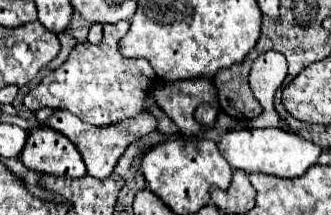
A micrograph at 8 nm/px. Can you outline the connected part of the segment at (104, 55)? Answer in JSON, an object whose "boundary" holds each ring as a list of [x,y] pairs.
{"boundary":[[[117,22],[117,24],[105,24],[105,34],[99,44],[79,42],[67,62],[47,74],[39,86],[35,86],[23,100],[23,104],[29,110],[41,110],[41,108],[55,108],[55,110],[69,110],[77,118],[81,118],[87,124],[95,126],[107,126],[107,124],[119,124],[123,120],[135,118],[141,112],[155,114],[157,118],[157,130],[167,136],[179,136],[177,124],[165,112],[151,104],[151,88],[157,80],[151,64],[147,60],[139,58],[123,58],[119,54],[119,40],[127,34],[129,22]]]}

